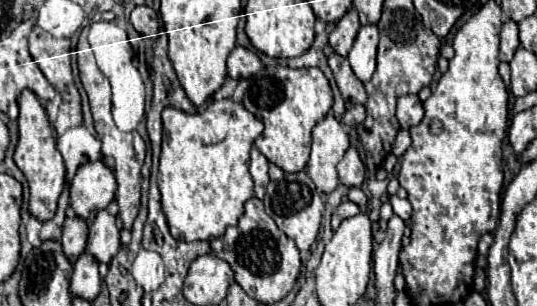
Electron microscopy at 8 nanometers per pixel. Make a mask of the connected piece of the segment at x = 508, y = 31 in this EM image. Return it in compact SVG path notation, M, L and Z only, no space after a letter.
M506 21L500 31L500 61L510 61L518 47L518 25L514 21Z

